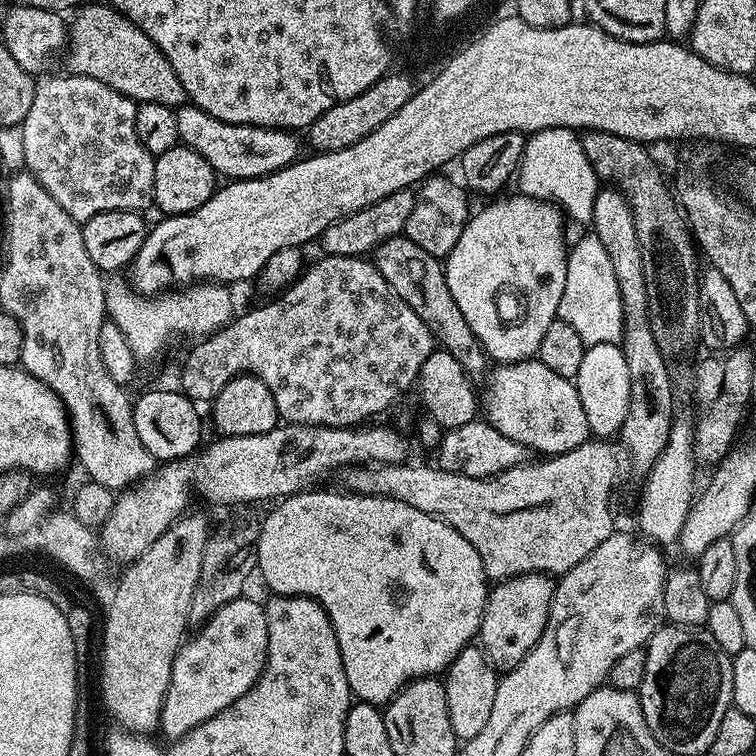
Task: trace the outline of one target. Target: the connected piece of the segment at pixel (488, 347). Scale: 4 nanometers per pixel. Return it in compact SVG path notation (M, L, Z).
M513 194L513 196L506 197L505 200L498 200L494 204L488 205L481 212L473 211L465 223L461 237L458 238L458 242L454 243L454 248L443 261L446 286L450 286L450 294L454 294L454 302L458 302L458 310L462 310L462 318L466 318L466 326L470 326L470 330L474 330L489 361L496 364L513 364L519 360L531 360L539 353L542 338L545 336L550 322L557 320L558 304L562 299L563 290L566 289L567 260L570 248L567 243L564 245L564 224L566 225L565 217L555 203Z

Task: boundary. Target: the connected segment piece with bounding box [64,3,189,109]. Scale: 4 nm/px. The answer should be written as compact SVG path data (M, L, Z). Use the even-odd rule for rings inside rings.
M88 4L75 13L76 16L70 20L68 30L68 42L66 45L66 53L64 64L69 73L73 76L85 76L86 78L98 78L98 82L106 82L106 86L110 86L114 90L118 90L118 94L126 94L129 98L139 103L158 102L167 108L183 108L189 103L186 90L182 88L182 82L178 80L178 74L174 74L174 66L170 66L170 62L166 62L166 54L162 54L162 50L158 50L158 46L146 35L142 30L138 30L138 26L134 26L125 18L121 12L117 12L115 8L104 4Z

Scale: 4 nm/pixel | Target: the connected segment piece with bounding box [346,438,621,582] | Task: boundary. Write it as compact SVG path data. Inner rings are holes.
M590 438L574 450L541 459L541 464L525 462L510 470L502 470L502 474L486 478L454 474L431 463L353 466L346 472L346 488L357 496L385 496L406 502L406 506L414 506L414 510L422 510L422 514L430 514L446 522L458 530L458 534L462 534L462 538L466 538L474 550L478 550L478 558L482 558L489 581L499 582L535 572L559 578L578 566L582 558L598 550L598 546L602 546L602 542L606 542L614 530L612 491L620 480L621 449L611 443L613 441L608 438Z

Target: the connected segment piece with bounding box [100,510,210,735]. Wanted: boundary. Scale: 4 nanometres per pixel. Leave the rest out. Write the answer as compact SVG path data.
M189 511L173 522L158 541L138 559L131 561L119 580L110 600L102 640L102 700L111 716L125 731L149 735L159 727L161 710L169 688L173 660L183 644L187 630L191 595L198 584L202 556L210 535L208 516Z

